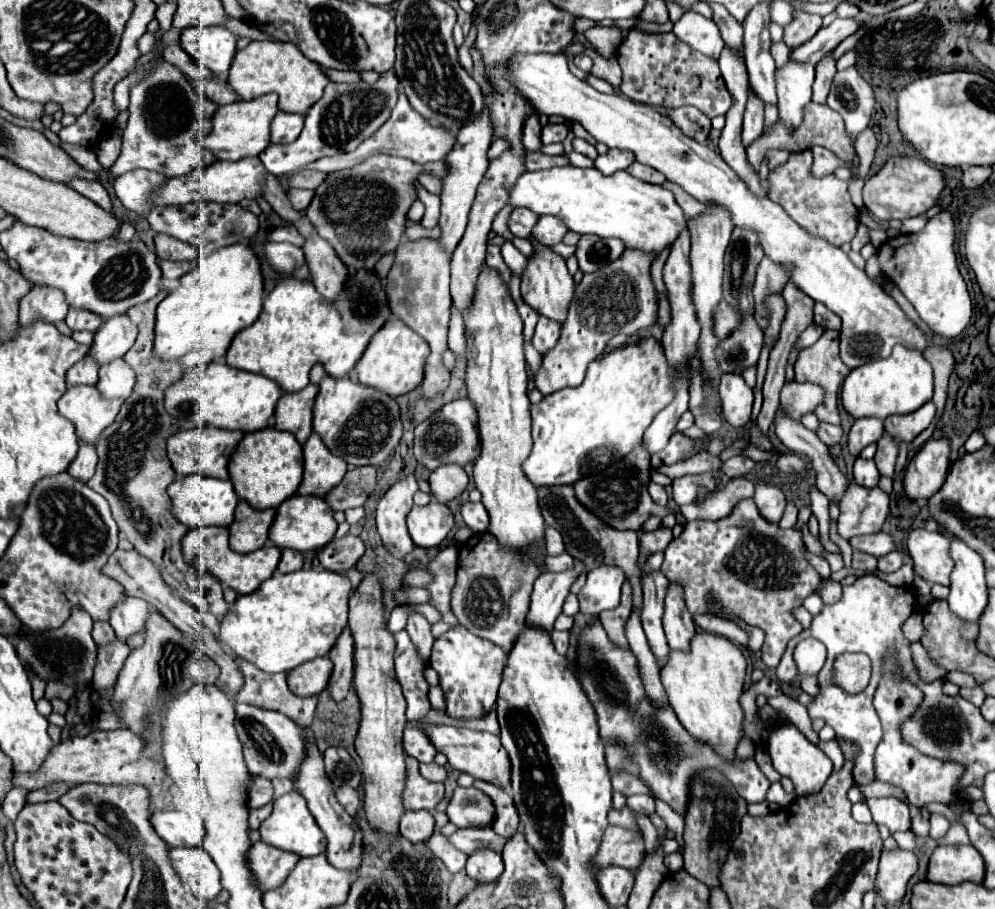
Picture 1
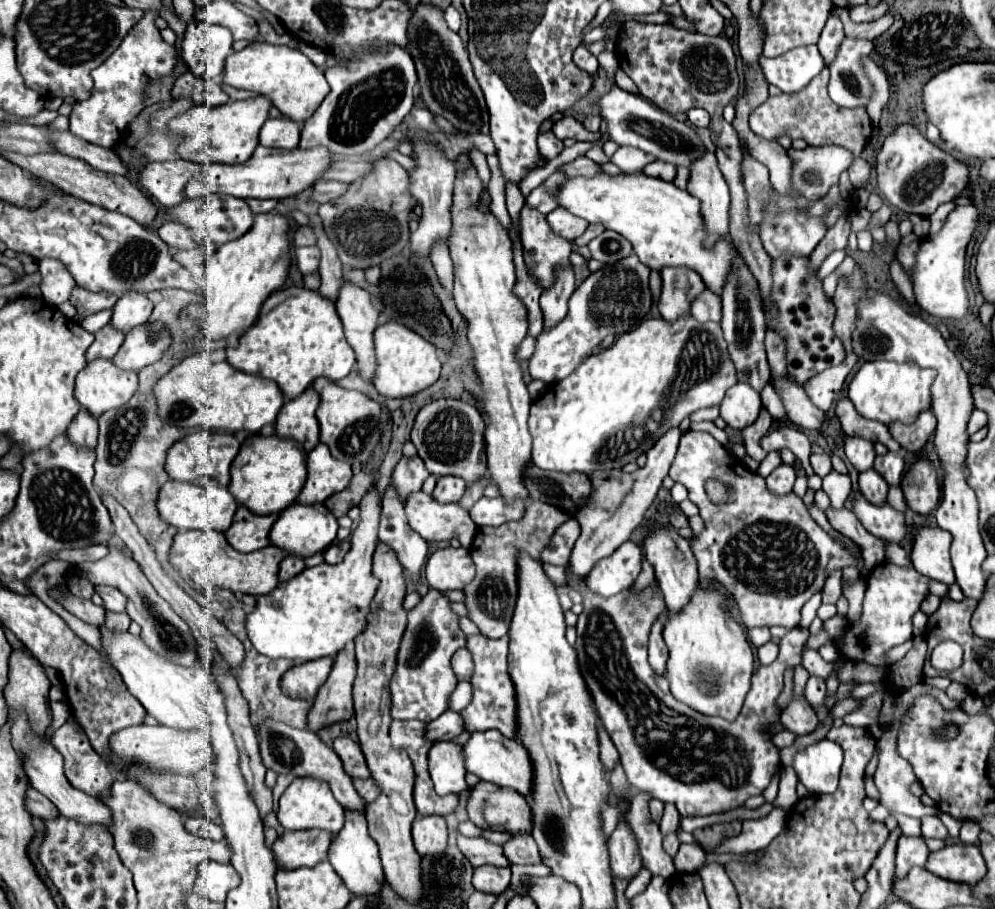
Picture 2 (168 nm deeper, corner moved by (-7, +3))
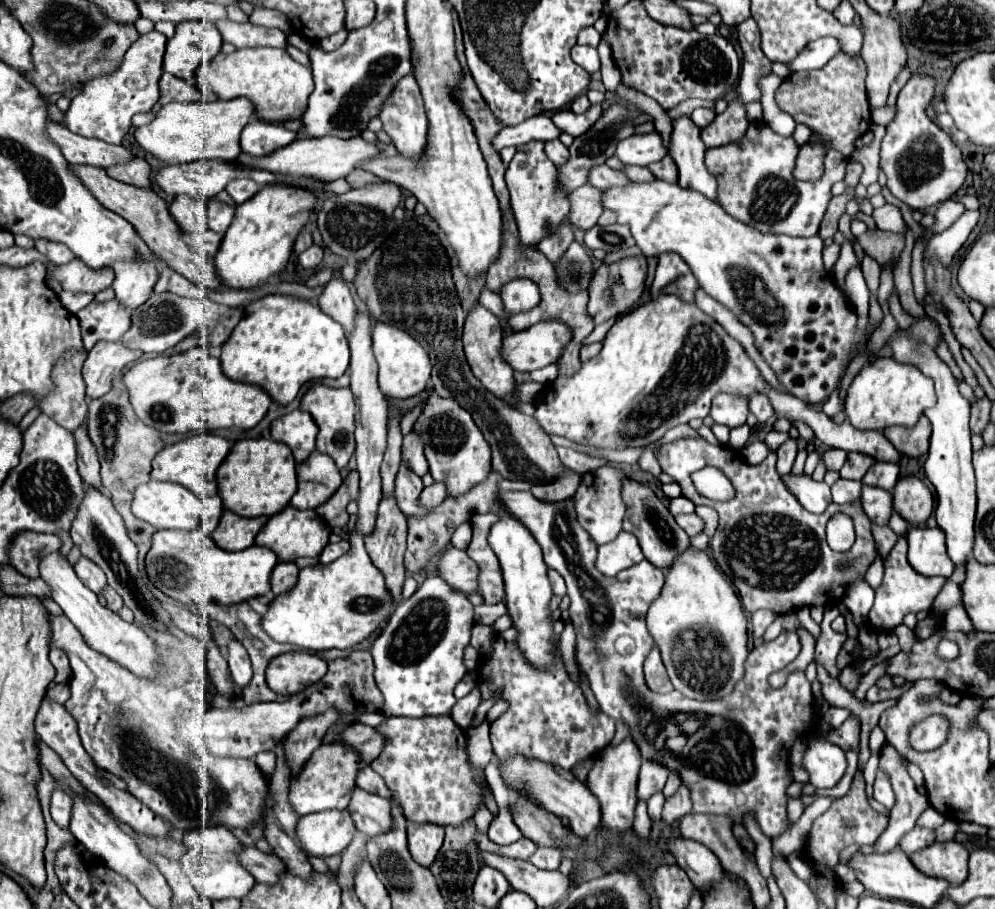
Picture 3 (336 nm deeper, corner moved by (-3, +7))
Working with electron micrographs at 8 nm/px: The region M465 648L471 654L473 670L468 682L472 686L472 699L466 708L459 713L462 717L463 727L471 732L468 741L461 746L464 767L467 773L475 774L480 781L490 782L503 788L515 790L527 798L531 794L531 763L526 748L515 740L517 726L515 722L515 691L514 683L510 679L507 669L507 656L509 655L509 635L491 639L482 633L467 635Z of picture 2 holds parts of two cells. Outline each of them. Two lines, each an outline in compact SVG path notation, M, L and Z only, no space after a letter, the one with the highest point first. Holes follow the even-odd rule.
M482 633L467 635L465 648L471 654L473 670L468 682L472 686L472 699L459 713L463 727L468 732L498 730L508 739L515 739L517 726L515 722L515 691L507 669L509 655L509 635L491 639Z
M484 730L477 731L470 734L468 741L461 746L461 753L464 761L464 767L467 773L475 774L480 778L480 781L490 782L503 788L515 790L527 798L531 794L531 763L527 756L526 748L518 743L515 739L508 739L507 736L502 735L498 730Z

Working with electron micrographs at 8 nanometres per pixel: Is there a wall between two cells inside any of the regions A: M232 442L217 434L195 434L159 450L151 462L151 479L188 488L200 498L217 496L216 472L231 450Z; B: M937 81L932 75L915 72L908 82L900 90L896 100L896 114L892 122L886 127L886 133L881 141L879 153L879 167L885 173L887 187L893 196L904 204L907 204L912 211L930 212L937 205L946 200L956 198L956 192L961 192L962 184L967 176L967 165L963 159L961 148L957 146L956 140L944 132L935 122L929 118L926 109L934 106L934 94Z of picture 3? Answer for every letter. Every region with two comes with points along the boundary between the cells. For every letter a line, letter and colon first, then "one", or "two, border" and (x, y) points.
A: one
B: one

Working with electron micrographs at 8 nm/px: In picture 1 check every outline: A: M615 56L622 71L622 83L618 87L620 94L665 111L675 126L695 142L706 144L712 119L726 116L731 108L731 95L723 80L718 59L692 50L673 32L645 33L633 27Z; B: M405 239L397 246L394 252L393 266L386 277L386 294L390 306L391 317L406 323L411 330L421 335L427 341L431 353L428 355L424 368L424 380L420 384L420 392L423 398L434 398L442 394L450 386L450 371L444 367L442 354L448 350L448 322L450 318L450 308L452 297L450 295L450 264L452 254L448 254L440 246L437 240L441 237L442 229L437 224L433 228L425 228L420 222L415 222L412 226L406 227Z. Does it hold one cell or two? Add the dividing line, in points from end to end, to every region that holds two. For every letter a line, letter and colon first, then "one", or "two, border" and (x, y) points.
A: two, border (664, 110), (682, 105), (692, 105), (711, 120)
B: two, border (405, 238), (414, 240), (428, 236), (436, 241)

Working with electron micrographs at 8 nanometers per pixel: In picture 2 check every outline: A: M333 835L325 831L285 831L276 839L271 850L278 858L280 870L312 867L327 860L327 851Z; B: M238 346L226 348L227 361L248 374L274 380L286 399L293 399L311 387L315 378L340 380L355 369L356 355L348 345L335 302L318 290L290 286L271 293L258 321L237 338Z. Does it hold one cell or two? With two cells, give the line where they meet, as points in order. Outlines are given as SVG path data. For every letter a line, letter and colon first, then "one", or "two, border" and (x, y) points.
A: one
B: one

